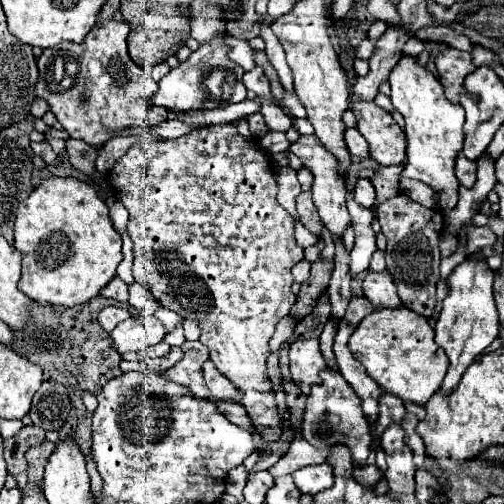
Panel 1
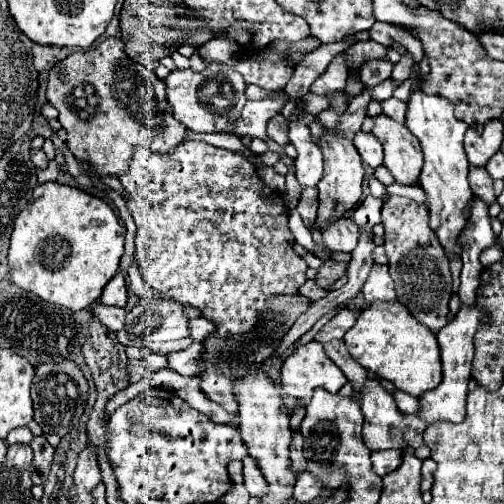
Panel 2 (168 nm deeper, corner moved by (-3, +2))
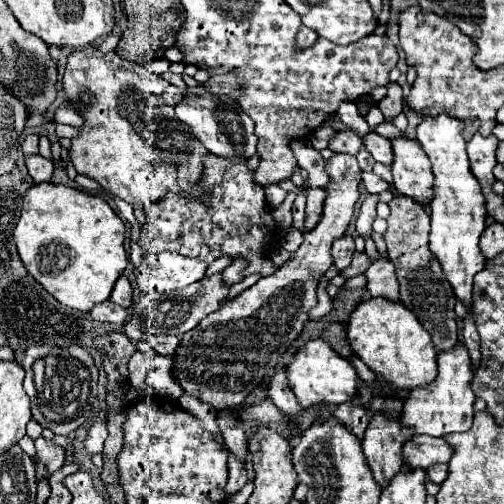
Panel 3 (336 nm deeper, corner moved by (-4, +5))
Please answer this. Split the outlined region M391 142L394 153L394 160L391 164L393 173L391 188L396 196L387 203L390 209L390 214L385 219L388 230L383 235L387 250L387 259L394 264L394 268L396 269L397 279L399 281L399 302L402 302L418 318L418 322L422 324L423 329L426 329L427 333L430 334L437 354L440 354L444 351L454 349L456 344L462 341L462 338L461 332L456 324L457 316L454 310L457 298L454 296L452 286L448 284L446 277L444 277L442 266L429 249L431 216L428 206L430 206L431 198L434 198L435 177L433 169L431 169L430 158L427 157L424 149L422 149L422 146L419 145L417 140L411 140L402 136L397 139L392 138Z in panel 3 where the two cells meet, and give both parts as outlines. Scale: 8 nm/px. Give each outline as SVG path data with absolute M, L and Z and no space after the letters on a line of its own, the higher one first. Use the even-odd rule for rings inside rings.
M402 136L391 139L394 160L391 164L393 182L391 188L396 195L410 197L418 205L430 206L434 198L435 177L427 157L417 140Z
M396 195L387 203L390 209L388 214L388 230L383 238L387 250L387 259L394 264L399 281L399 302L410 309L422 324L423 329L432 338L437 354L451 351L456 344L462 341L461 332L456 324L454 310L456 296L452 286L448 284L442 266L429 249L429 233L431 230L431 216L428 207L418 205L410 197Z

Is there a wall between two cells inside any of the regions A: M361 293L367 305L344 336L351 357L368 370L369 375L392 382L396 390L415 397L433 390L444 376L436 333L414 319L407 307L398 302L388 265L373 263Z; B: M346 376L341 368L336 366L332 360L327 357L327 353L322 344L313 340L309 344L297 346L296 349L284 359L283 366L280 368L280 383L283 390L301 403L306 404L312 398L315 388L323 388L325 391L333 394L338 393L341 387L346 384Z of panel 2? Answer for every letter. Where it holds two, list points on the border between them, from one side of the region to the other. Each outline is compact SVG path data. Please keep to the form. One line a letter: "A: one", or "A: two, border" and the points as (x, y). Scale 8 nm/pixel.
A: two, border (396, 299), (374, 300), (367, 304)
B: one

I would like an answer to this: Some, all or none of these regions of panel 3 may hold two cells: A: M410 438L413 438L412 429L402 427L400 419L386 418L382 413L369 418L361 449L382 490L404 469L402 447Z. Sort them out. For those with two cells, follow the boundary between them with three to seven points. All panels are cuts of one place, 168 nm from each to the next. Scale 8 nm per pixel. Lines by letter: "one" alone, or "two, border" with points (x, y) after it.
A: one

